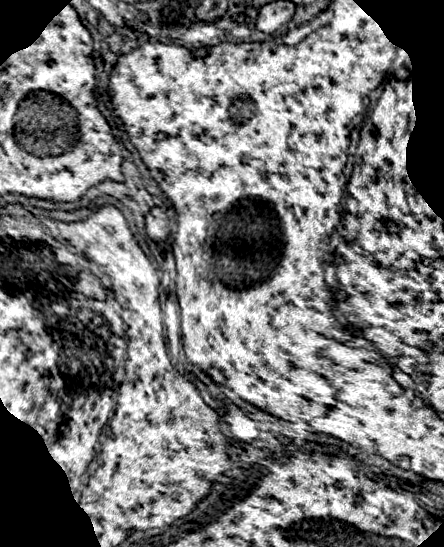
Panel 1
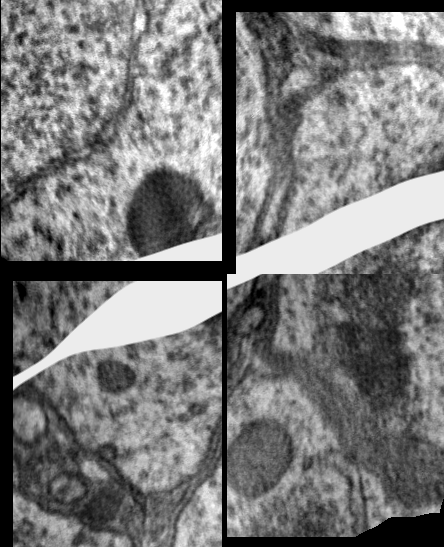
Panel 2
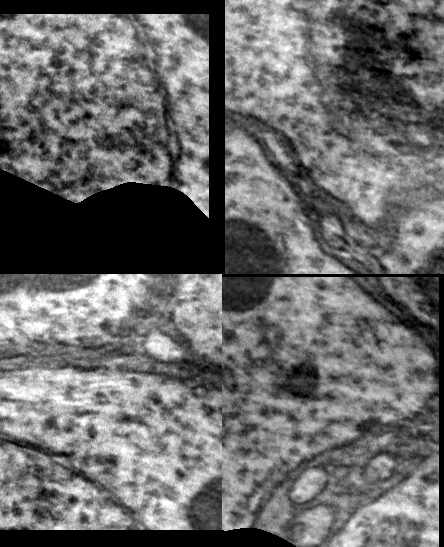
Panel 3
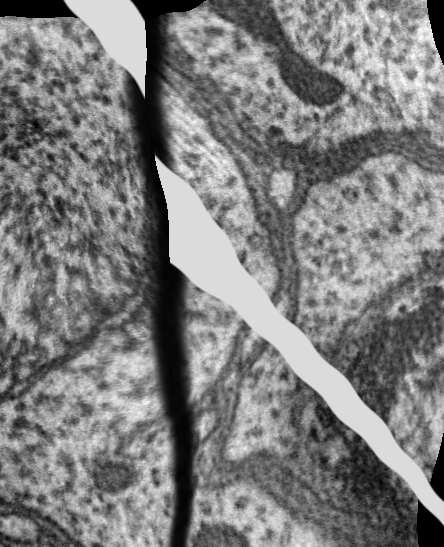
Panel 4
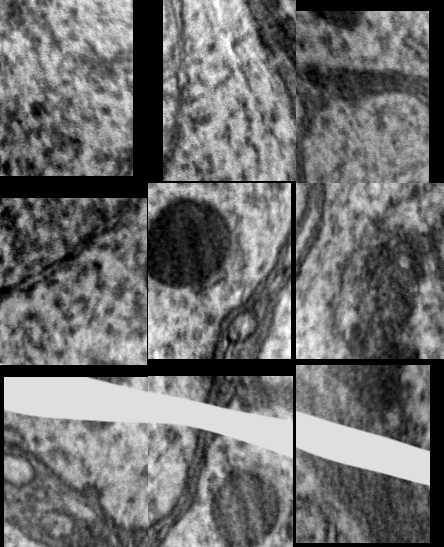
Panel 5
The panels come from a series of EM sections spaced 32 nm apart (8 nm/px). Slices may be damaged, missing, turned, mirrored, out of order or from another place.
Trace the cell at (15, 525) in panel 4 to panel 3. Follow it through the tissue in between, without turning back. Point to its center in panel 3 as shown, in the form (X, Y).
(313, 480)

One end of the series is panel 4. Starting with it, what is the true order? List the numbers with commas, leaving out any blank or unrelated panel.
4, 3, 5, 1, 2

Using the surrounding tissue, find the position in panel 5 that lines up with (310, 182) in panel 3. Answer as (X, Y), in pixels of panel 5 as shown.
(282, 284)

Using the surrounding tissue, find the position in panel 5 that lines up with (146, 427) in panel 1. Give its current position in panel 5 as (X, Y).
(360, 182)

